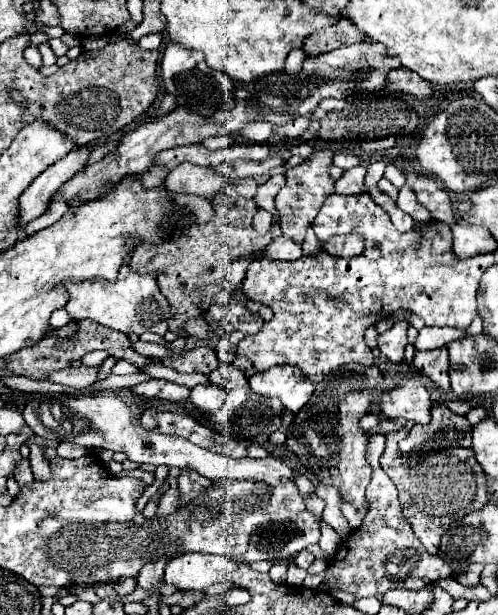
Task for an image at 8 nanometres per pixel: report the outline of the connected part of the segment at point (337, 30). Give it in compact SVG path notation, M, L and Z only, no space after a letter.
M340 18L334 26L320 28L316 34L306 38L302 48L308 52L308 56L318 56L334 48L340 48L344 44L366 42L366 40L368 38L360 38L360 32L356 30L356 26L352 26L352 22L348 22L348 18Z

